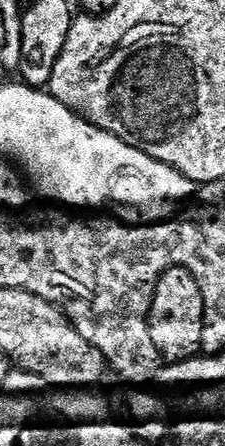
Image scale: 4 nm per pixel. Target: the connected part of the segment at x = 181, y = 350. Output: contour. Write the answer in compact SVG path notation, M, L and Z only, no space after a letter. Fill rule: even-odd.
M184 267L164 271L155 286L150 307L150 336L166 362L187 360L202 352L204 325L204 295L198 281Z

